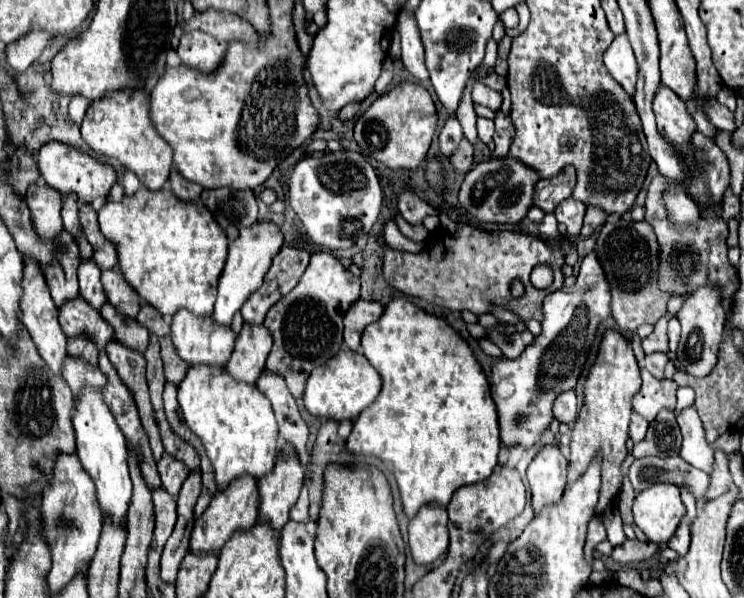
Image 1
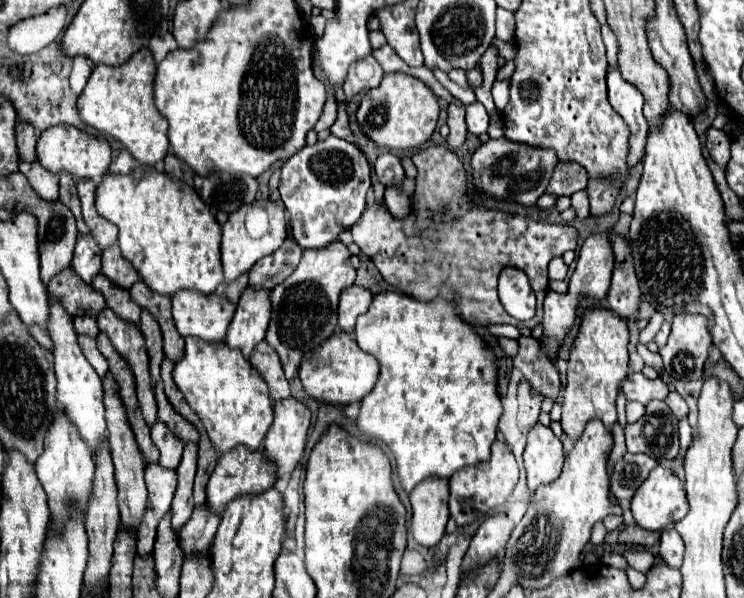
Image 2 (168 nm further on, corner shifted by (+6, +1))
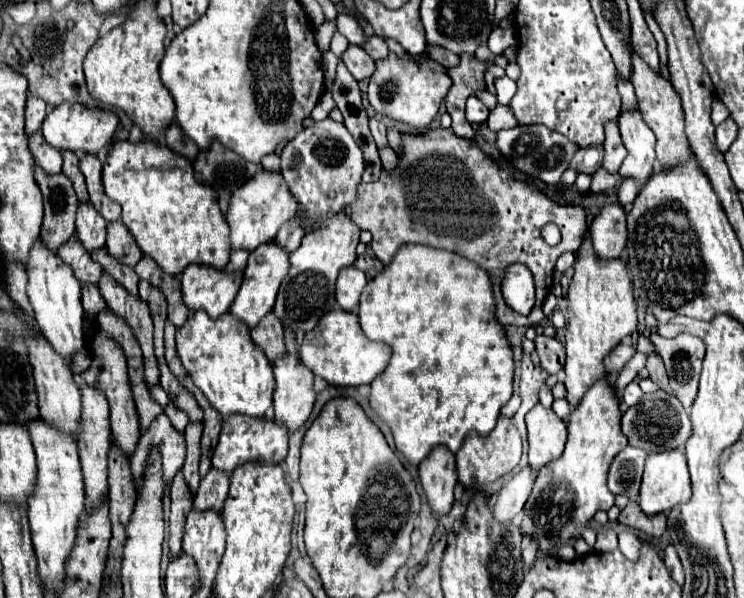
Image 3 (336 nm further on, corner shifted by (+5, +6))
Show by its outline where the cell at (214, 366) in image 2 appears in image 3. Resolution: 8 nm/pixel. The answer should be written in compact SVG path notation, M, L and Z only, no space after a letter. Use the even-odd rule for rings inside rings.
M191 312L187 322L177 330L177 354L189 370L191 380L205 394L211 406L227 420L233 414L245 414L253 418L265 418L273 406L273 366L267 356L261 354L249 336L247 328L241 328L233 316L221 316L221 320L209 320L205 312Z

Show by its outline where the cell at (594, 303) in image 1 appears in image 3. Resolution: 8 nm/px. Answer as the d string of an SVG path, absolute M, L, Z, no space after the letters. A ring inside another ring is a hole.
M619 204L605 206L601 214L597 214L589 228L591 244L599 260L615 260L621 258L625 242L627 242L627 228L625 228L625 212Z

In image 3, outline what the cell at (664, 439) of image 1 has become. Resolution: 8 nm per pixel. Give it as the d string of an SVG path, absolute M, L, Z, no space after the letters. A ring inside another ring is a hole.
M657 390L653 394L643 394L637 406L627 408L627 412L621 418L621 430L631 446L641 448L649 454L657 454L667 450L683 450L691 432L691 422L689 414L685 412L685 408L677 398L669 396L663 390Z

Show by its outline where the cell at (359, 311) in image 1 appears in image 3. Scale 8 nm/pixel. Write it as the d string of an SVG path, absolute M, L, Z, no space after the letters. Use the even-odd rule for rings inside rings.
M355 266L343 268L337 278L337 302L341 310L355 312L365 286L367 286L367 278L361 270L357 270Z

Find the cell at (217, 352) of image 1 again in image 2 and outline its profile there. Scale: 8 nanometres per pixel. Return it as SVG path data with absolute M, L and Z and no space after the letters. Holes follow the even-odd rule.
M182 289L172 297L172 315L180 335L196 335L204 341L222 341L226 329L234 315L234 305L228 301L224 293L210 293L204 297L202 293L192 293L192 289Z

